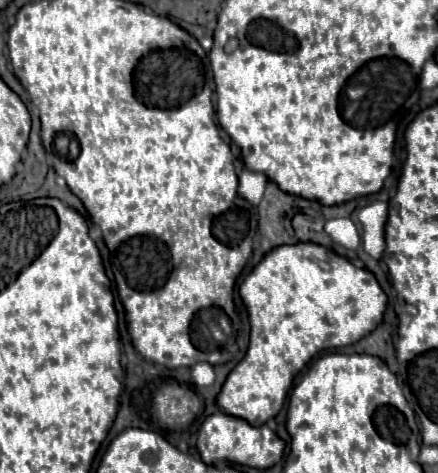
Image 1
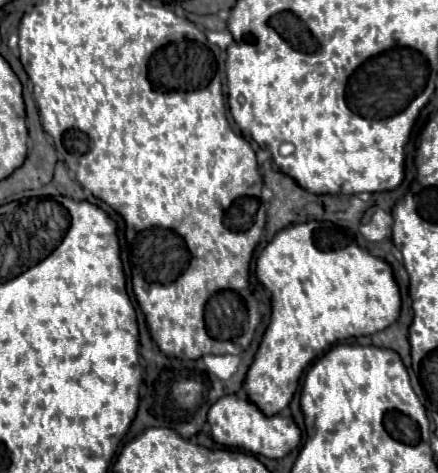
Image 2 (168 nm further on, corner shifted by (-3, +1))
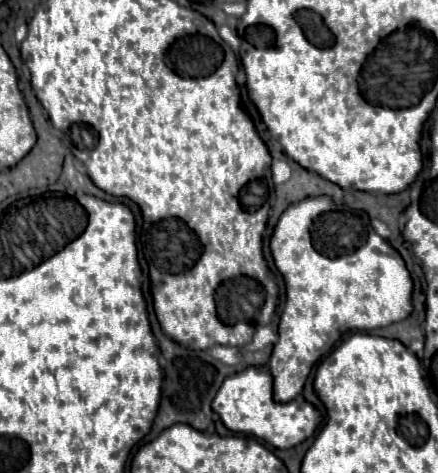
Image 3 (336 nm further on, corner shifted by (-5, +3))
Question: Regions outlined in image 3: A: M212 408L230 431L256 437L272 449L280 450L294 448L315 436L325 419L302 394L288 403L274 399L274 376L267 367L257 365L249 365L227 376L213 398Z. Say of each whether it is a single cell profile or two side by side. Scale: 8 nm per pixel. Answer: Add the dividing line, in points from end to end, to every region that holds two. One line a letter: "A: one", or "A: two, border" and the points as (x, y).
A: one

